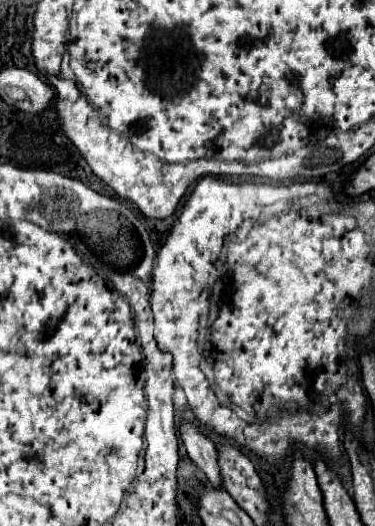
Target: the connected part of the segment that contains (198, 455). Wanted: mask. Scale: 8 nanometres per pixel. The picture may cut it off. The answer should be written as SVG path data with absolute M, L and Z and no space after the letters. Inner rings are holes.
M181 420L179 424L179 436L187 448L189 458L205 472L209 482L213 486L221 486L219 478L219 466L217 466L217 454L215 454L215 444L191 422Z

